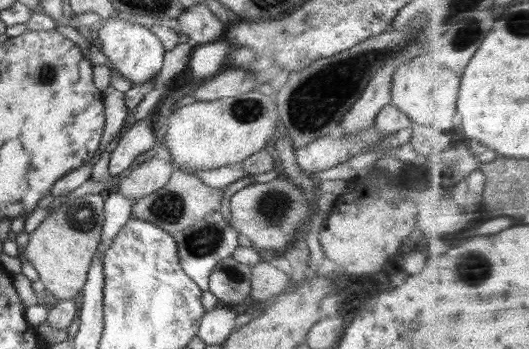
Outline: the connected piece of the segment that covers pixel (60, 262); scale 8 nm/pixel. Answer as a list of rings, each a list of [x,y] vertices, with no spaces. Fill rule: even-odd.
[[[87,194],[67,199],[29,234],[28,245],[22,258],[26,258],[38,271],[42,284],[59,301],[73,300],[84,288],[87,274],[95,257],[105,221],[105,195]]]

